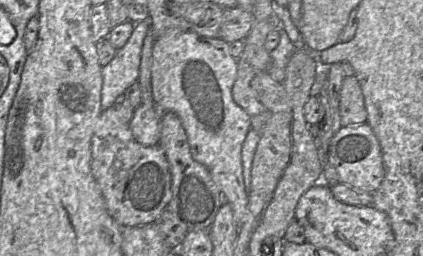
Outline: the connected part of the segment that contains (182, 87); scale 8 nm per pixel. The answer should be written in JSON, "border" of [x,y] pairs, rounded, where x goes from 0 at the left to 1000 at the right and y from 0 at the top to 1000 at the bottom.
{"border":[[[402,113],[364,156],[357,254],[364,398],[383,438],[407,438],[421,453],[440,516],[454,613],[496,668],[530,793],[548,809],[565,895],[589,789],[574,691],[572,566],[593,504],[593,469],[551,391],[548,344],[560,277],[563,230],[544,211],[541,168],[520,148]]]}

